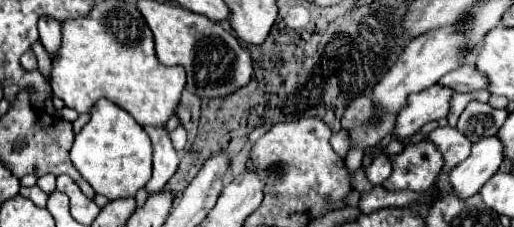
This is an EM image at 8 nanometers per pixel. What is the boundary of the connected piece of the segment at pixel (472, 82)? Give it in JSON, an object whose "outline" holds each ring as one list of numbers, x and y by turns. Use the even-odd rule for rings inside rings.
{"outline":[[473,64,461,66,461,68,445,74,437,84,451,88,453,92,473,92,473,90,487,88,487,80,483,78,483,74]]}

